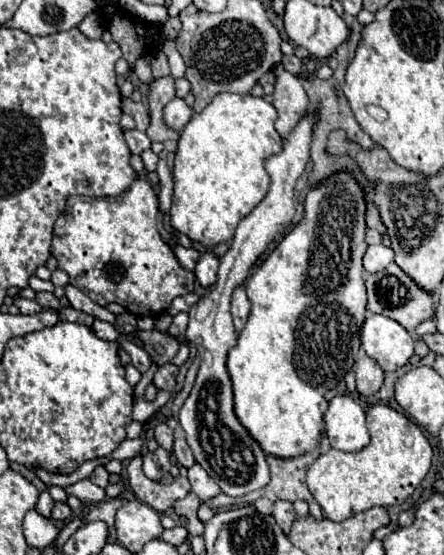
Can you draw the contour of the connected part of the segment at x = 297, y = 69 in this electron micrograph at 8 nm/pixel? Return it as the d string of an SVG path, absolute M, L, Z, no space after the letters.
M283 55L283 67L289 71L289 73L293 73L293 75L299 75L301 71L303 71L303 61L301 59L297 59L295 55Z

